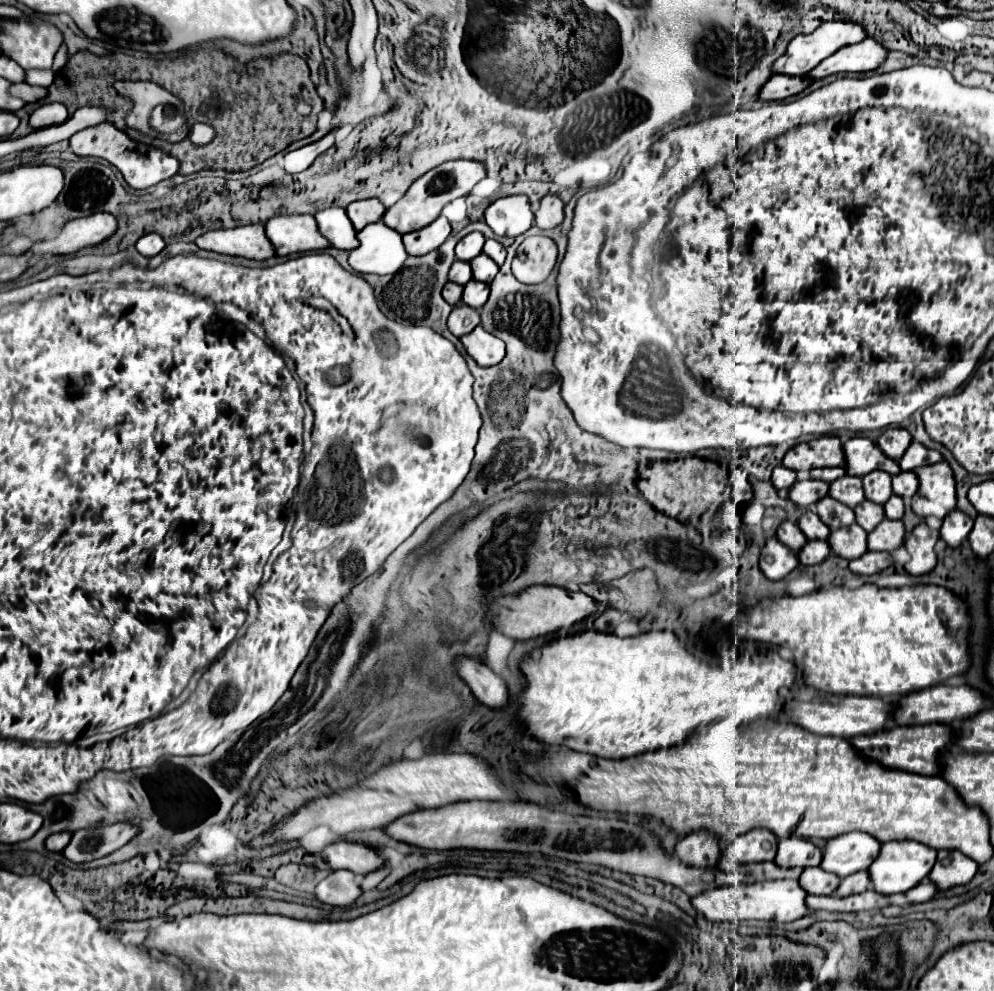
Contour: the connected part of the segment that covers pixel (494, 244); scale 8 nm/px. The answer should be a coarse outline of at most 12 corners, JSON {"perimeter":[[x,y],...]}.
{"perimeter":[[497,240],[483,246],[489,258],[499,266],[505,262],[505,248]]}

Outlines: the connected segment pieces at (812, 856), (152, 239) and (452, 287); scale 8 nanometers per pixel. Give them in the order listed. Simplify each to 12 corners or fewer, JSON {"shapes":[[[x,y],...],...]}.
{"shapes":[[[779,840],[781,868],[819,866],[823,852],[809,840]],[[145,234],[137,242],[137,250],[149,258],[165,248],[163,236]],[[447,282],[443,298],[451,306],[461,300],[463,286]]]}

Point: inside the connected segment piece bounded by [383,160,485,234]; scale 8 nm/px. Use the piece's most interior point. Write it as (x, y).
(424, 201)

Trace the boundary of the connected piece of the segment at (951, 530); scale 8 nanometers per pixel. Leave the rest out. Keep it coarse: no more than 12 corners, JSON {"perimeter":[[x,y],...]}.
{"perimeter":[[951,512],[941,526],[941,538],[957,548],[967,540],[973,520]]}

